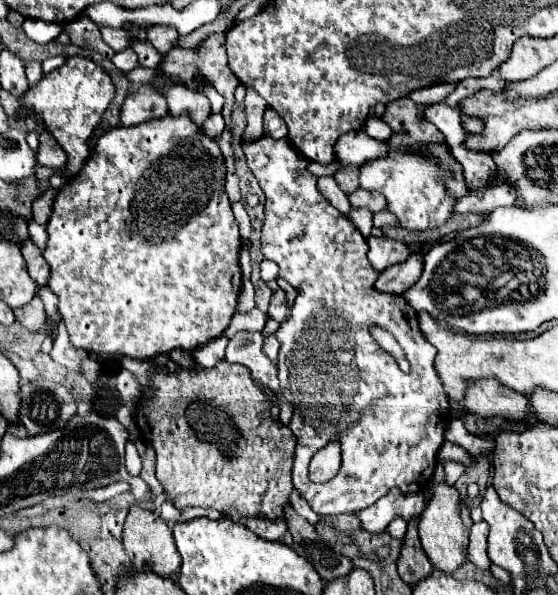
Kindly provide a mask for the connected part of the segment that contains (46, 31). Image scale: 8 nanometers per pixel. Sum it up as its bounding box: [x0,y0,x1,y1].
[22,19,62,45]

